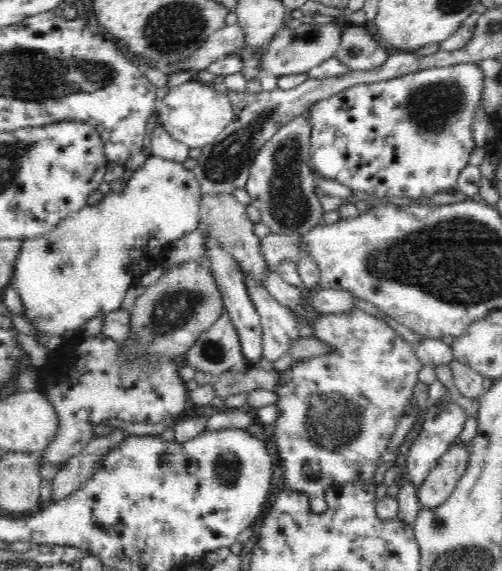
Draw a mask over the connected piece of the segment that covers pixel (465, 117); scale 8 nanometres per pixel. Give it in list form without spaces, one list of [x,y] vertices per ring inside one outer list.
[[[478,62],[457,63],[446,67],[420,69],[420,71],[414,71],[414,73],[401,75],[400,77],[387,79],[386,81],[353,85],[344,89],[344,91],[335,93],[328,99],[320,100],[312,105],[308,113],[308,120],[312,124],[309,147],[311,157],[310,167],[314,172],[324,178],[337,179],[342,185],[346,185],[352,190],[366,191],[366,193],[375,195],[378,198],[411,197],[416,199],[453,189],[457,187],[458,175],[460,175],[466,165],[469,165],[470,153],[475,148],[472,127],[474,127],[474,121],[476,121],[474,114],[477,109],[480,109],[480,105],[482,105],[484,81],[486,81],[486,77]]]

